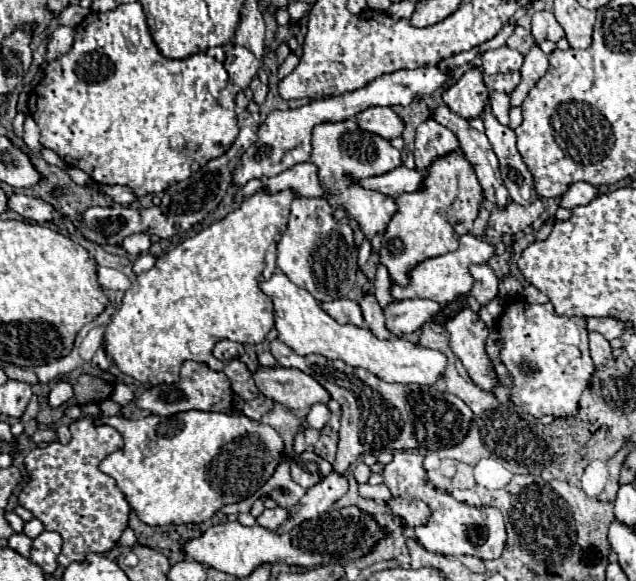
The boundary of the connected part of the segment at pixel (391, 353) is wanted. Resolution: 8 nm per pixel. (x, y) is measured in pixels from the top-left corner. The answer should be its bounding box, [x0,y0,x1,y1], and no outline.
[260,272,446,386]

